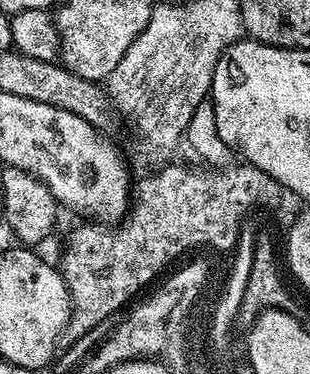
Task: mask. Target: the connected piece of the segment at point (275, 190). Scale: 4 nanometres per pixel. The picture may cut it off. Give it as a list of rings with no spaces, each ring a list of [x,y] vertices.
[[[238,161],[221,169],[197,171],[194,167],[162,167],[142,180],[137,180],[133,192],[133,202],[121,221],[113,225],[103,225],[98,221],[86,221],[70,235],[66,243],[66,252],[62,255],[60,270],[62,280],[70,294],[70,319],[64,332],[65,342],[74,343],[82,339],[93,327],[98,327],[106,318],[113,316],[112,309],[126,299],[143,280],[150,279],[158,268],[166,263],[175,252],[182,251],[190,243],[202,240],[216,242],[218,247],[231,248],[240,243],[234,235],[234,223],[244,223],[246,214],[258,207],[274,207],[284,196],[282,184],[276,182],[268,173],[264,173],[251,163]]]

